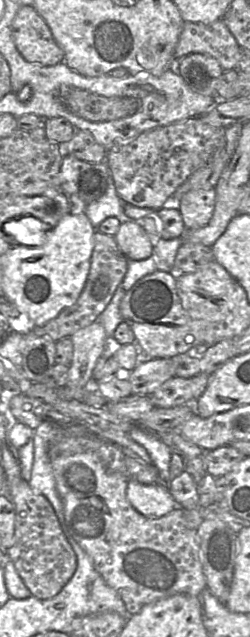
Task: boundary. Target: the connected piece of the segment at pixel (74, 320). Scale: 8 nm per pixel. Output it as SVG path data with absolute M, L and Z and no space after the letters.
M96 230L91 266L85 286L79 298L74 305L63 309L55 318L44 325L34 326L31 331L39 336L48 336L56 341L63 337L71 337L79 329L92 324L105 310L117 288L122 285L127 270L128 258L118 247L115 237Z

